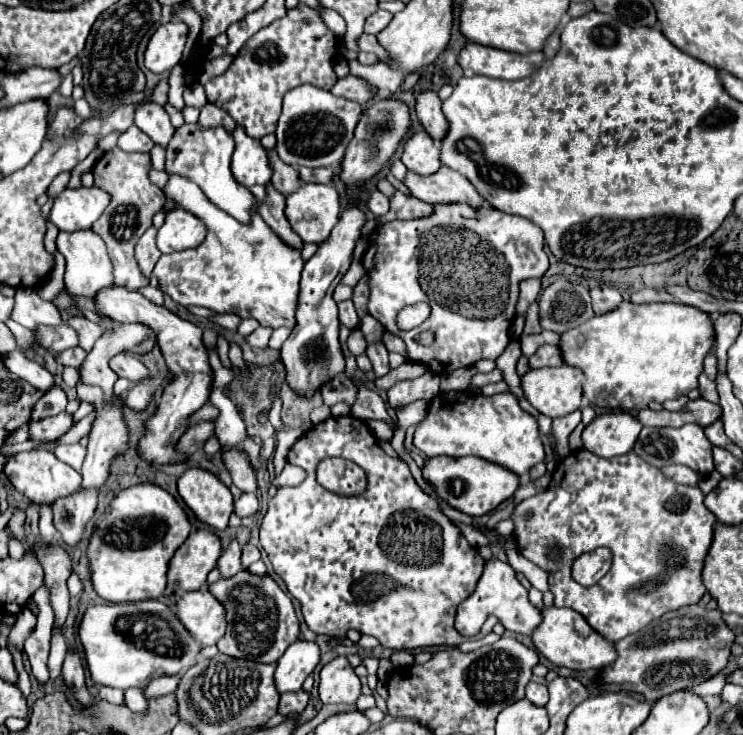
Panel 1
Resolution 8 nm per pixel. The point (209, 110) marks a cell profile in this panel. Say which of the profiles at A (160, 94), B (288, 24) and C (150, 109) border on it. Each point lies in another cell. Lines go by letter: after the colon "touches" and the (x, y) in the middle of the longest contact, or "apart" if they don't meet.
A: apart
B: touches (223, 110)
C: apart

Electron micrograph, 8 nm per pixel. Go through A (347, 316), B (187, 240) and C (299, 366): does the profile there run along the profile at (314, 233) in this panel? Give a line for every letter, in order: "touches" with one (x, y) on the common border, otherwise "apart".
A: apart
B: apart
C: touches (331, 229)

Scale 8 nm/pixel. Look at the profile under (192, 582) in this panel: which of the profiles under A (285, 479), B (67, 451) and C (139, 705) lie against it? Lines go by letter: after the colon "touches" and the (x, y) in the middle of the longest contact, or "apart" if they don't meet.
A: apart
B: apart
C: apart

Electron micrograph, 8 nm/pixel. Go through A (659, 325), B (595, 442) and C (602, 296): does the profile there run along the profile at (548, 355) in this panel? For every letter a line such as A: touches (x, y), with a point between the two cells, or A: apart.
A: touches (560, 353)
B: apart
C: apart

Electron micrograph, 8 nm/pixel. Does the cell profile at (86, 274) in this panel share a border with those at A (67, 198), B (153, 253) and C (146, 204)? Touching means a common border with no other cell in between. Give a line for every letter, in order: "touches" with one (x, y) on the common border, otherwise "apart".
A: touches (75, 230)
B: apart
C: touches (107, 252)

